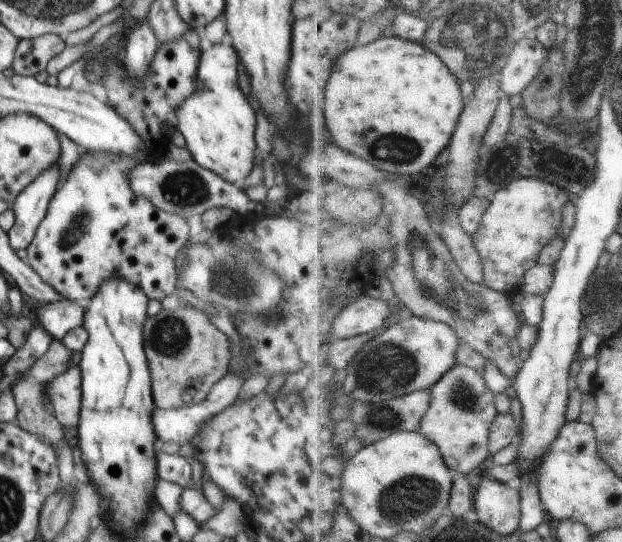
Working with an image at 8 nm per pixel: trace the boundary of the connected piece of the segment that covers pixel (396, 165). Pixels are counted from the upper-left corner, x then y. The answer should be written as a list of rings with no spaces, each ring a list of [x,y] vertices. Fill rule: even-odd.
[[[391,33],[384,35],[374,43],[370,43],[370,45],[365,45],[364,47],[356,46],[352,51],[345,53],[338,60],[338,63],[334,65],[333,75],[328,87],[330,87],[330,89],[324,93],[324,99],[326,99],[324,107],[326,107],[326,111],[322,111],[320,115],[326,115],[326,119],[324,119],[326,127],[324,127],[324,129],[329,133],[332,131],[330,134],[334,141],[336,141],[340,147],[348,151],[354,152],[359,156],[362,155],[362,157],[366,157],[366,159],[370,159],[376,167],[384,171],[397,175],[405,175],[407,177],[410,175],[418,175],[418,173],[430,174],[435,170],[434,163],[436,163],[436,159],[440,157],[440,153],[450,147],[450,141],[452,141],[456,130],[459,128],[459,123],[466,106],[463,84],[459,80],[459,77],[456,77],[456,74],[448,67],[448,64],[442,59],[441,55],[434,53],[434,51],[428,49],[427,46],[422,45],[420,42],[402,39]]]

